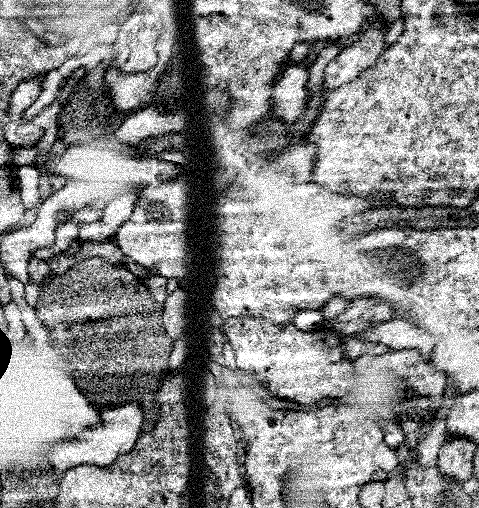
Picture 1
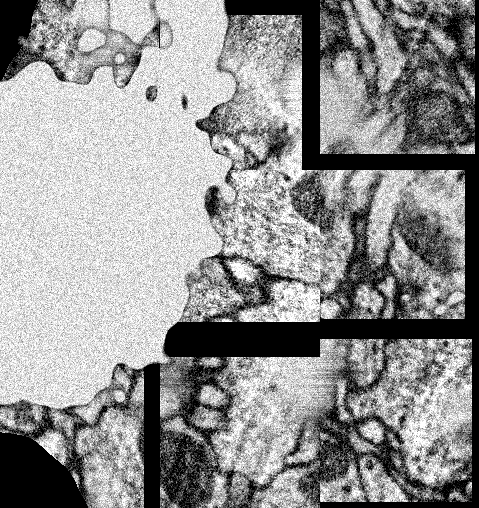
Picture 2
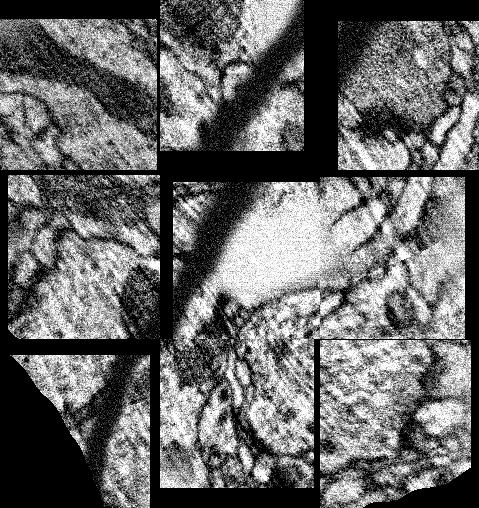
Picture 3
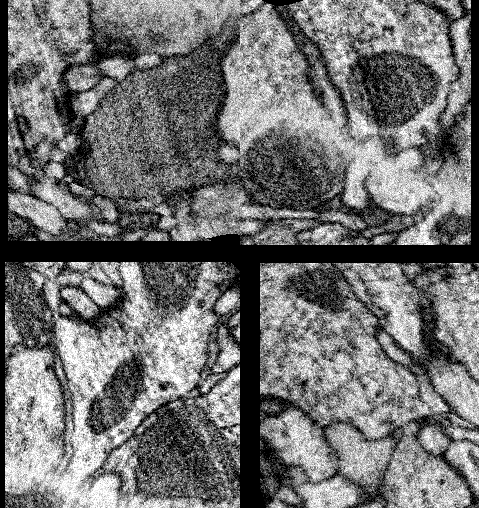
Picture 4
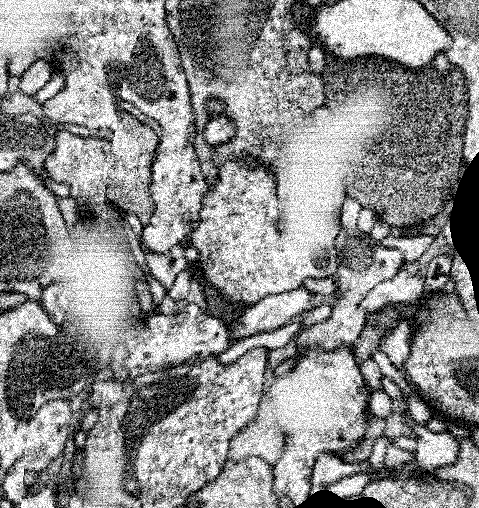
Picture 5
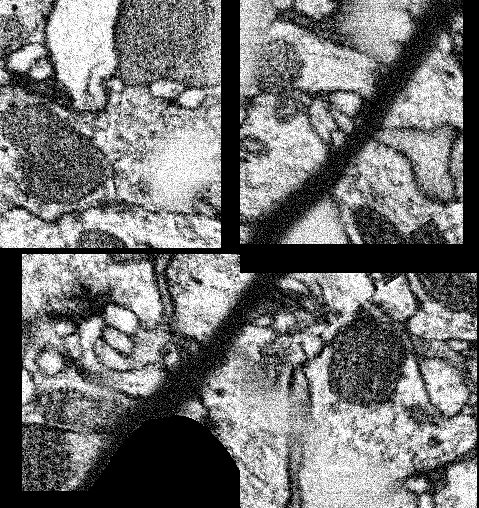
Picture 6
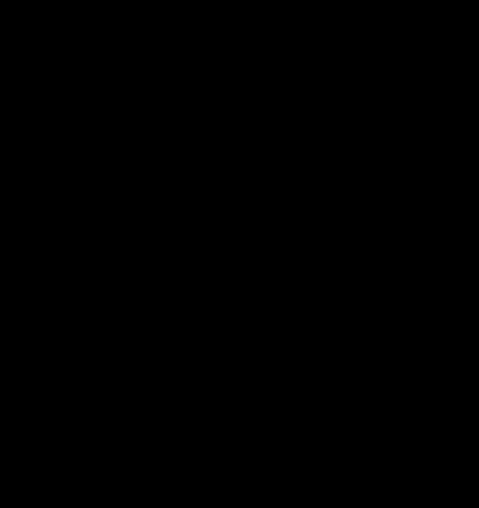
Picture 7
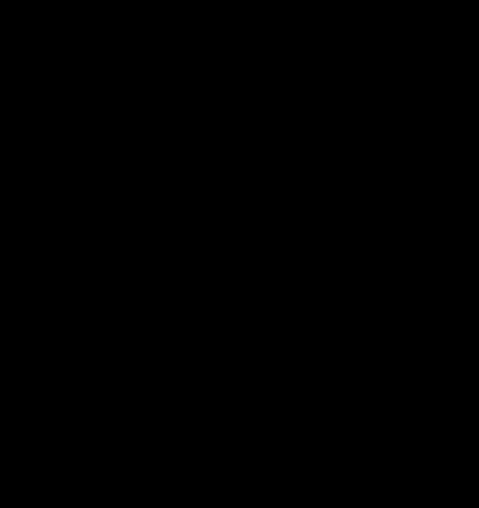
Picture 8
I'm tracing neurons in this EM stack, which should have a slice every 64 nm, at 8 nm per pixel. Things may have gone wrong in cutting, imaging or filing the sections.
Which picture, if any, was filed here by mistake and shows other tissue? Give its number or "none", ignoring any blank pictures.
none

